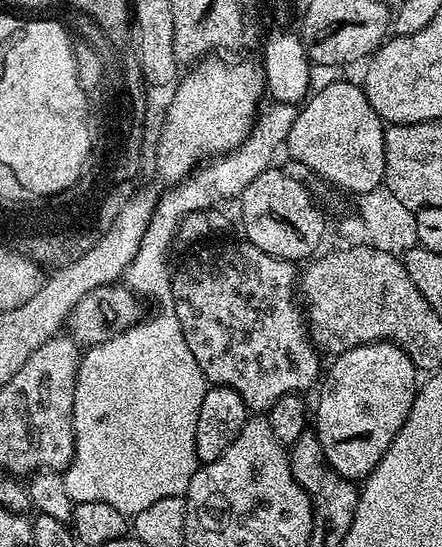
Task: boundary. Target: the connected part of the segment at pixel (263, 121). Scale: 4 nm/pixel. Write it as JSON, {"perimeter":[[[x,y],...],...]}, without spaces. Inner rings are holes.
{"perimeter":[[[272,101],[269,104],[268,111],[266,107],[259,112],[255,127],[252,128],[247,141],[241,147],[209,162],[195,174],[195,177],[183,180],[179,186],[170,189],[172,191],[159,198],[156,212],[152,214],[152,220],[144,234],[139,253],[128,267],[126,283],[137,295],[141,297],[149,295],[152,299],[164,299],[164,301],[171,300],[173,272],[170,267],[168,271],[168,250],[172,247],[172,239],[174,243],[177,238],[178,228],[183,219],[195,211],[209,210],[213,205],[219,204],[216,202],[223,195],[239,197],[244,187],[250,185],[254,177],[258,177],[258,173],[269,170],[275,164],[272,162],[275,161],[276,154],[285,150],[290,125],[294,125],[297,108],[291,103]]]}

